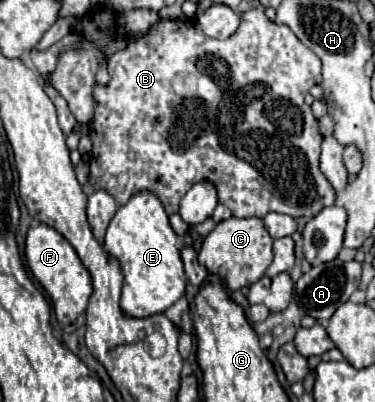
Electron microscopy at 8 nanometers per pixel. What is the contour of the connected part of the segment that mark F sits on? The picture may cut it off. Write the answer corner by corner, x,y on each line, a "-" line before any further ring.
39,223
39,225
33,225
27,233
25,257
27,257
27,265
33,271
35,279
51,295
57,321
61,325
75,323
87,309
89,297
93,293
93,281
85,265
81,263
79,255
71,247
71,243
61,233
57,233
53,227

